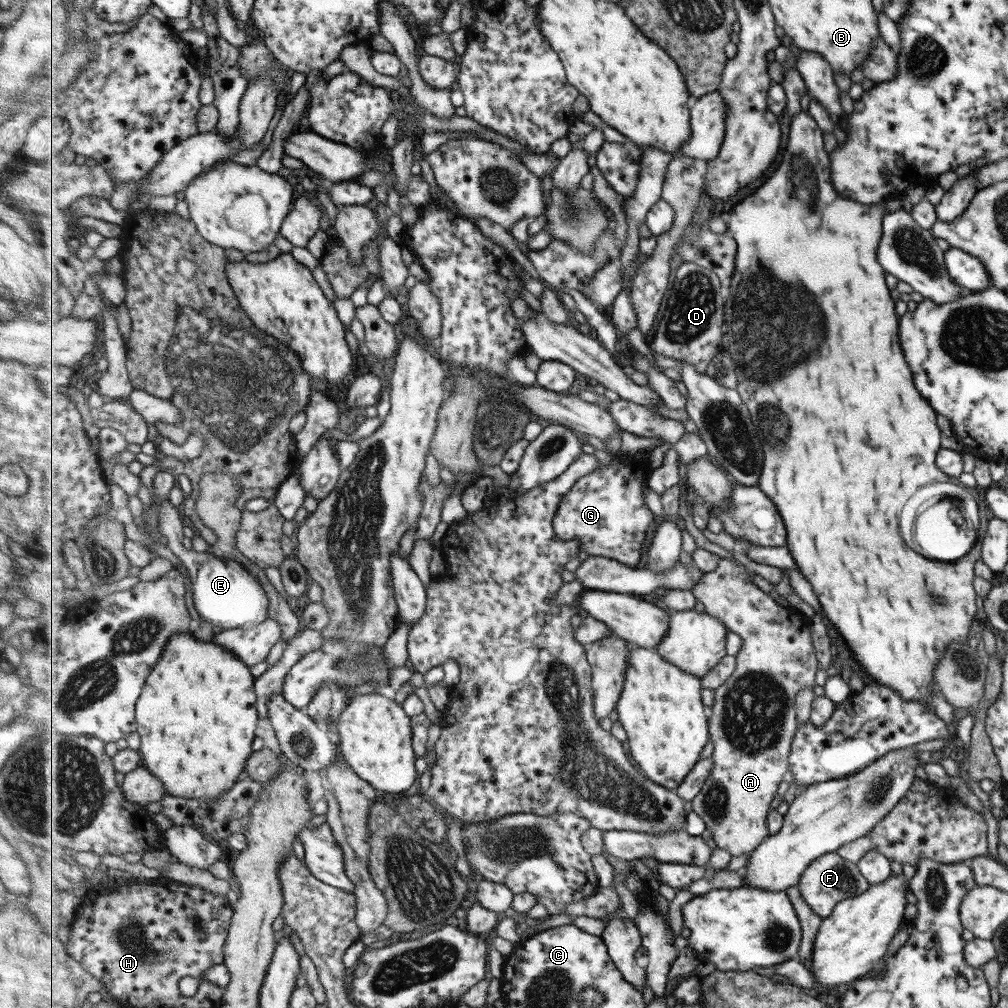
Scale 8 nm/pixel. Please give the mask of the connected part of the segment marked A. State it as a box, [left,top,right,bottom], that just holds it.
[692,559,815,858]

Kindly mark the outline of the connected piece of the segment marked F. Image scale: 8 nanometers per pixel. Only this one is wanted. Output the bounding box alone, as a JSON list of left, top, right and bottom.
[797,853,868,919]

